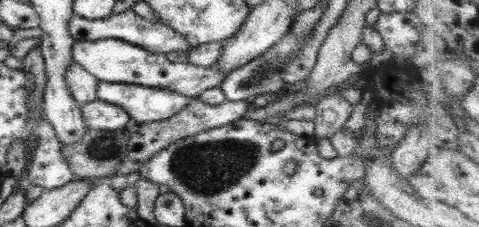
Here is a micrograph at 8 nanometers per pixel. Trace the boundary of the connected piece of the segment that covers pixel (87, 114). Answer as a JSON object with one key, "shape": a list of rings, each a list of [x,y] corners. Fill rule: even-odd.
{"shape":[[[99,99],[79,106],[87,129],[123,131],[125,123],[130,118],[121,107],[104,103]]]}

